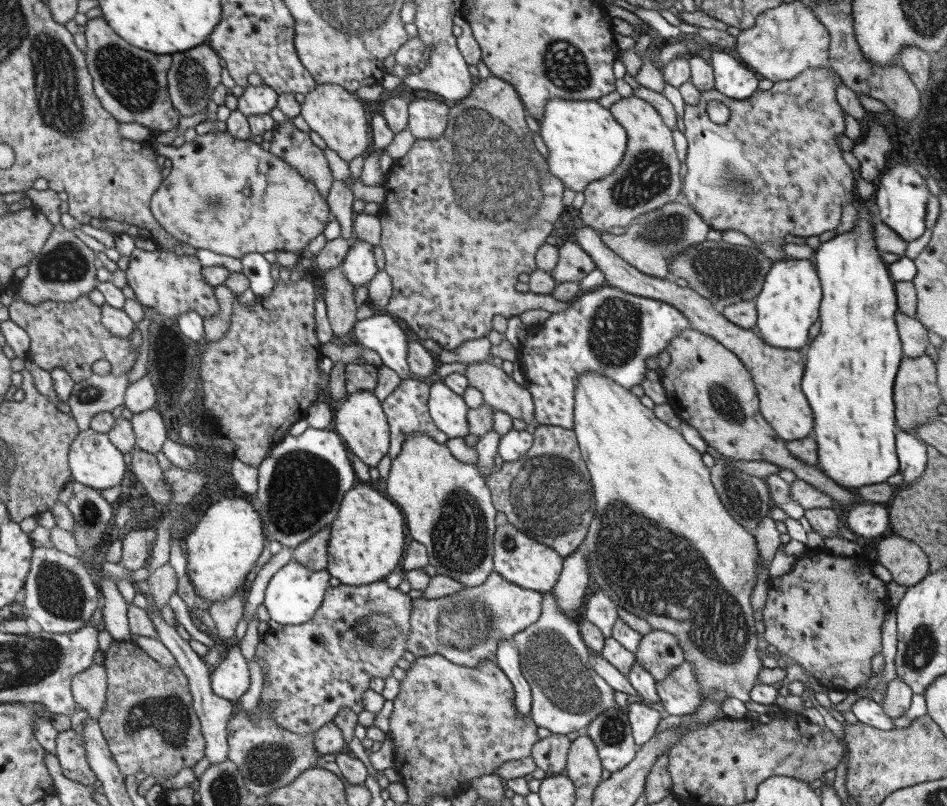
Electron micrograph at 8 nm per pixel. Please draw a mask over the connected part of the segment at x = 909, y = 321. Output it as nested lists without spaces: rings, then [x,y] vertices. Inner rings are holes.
[[[897,310],[895,321],[902,341],[903,354],[910,358],[920,358],[926,354],[928,329],[916,318]]]

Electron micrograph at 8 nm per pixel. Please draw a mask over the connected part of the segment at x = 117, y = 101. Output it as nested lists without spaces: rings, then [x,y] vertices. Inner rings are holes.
[[[102,17],[88,20],[85,28],[87,47],[83,53],[93,78],[94,92],[102,106],[119,123],[138,123],[154,134],[177,128],[181,117],[172,105],[167,88],[167,72],[173,64],[174,56],[144,52],[126,44],[116,32],[112,32]],[[136,68],[142,68],[142,74]]]

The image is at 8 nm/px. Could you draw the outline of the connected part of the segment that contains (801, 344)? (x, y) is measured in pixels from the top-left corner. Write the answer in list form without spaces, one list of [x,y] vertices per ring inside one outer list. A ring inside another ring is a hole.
[[[808,259],[775,261],[765,276],[763,289],[756,296],[758,336],[770,346],[790,351],[805,350],[810,326],[819,318],[823,292],[814,264]]]

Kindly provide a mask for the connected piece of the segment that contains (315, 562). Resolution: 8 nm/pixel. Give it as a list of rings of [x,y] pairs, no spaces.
[[[331,524],[315,532],[310,538],[293,548],[293,558],[300,565],[321,571],[328,566],[328,539],[331,535]]]

